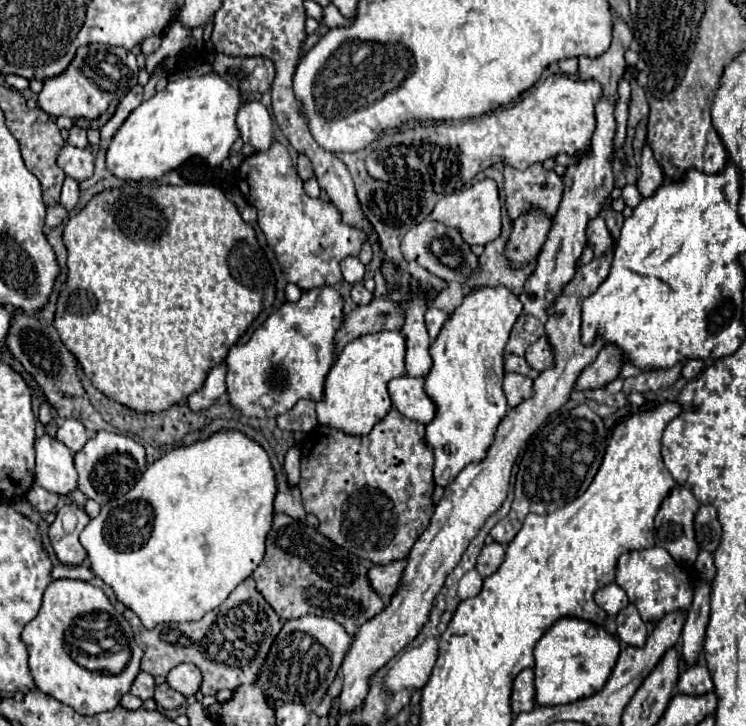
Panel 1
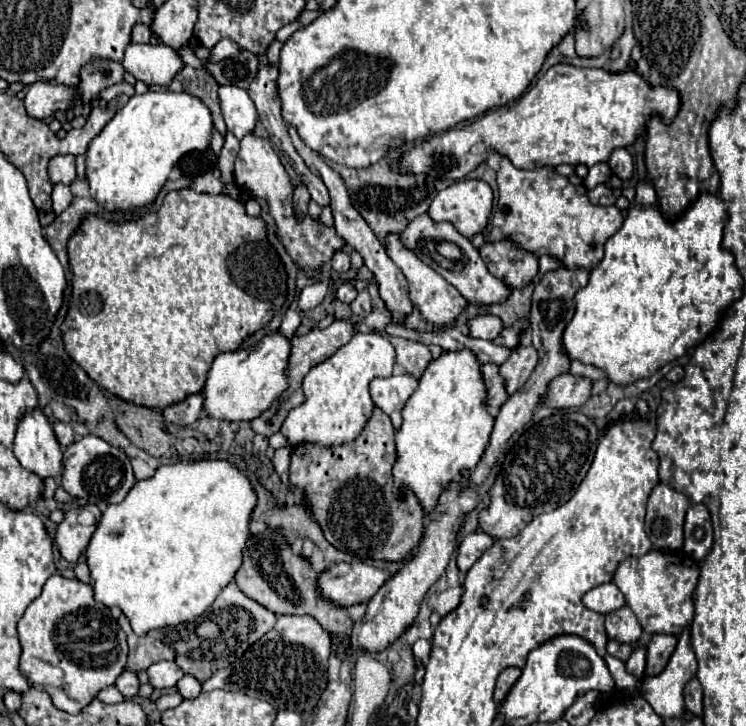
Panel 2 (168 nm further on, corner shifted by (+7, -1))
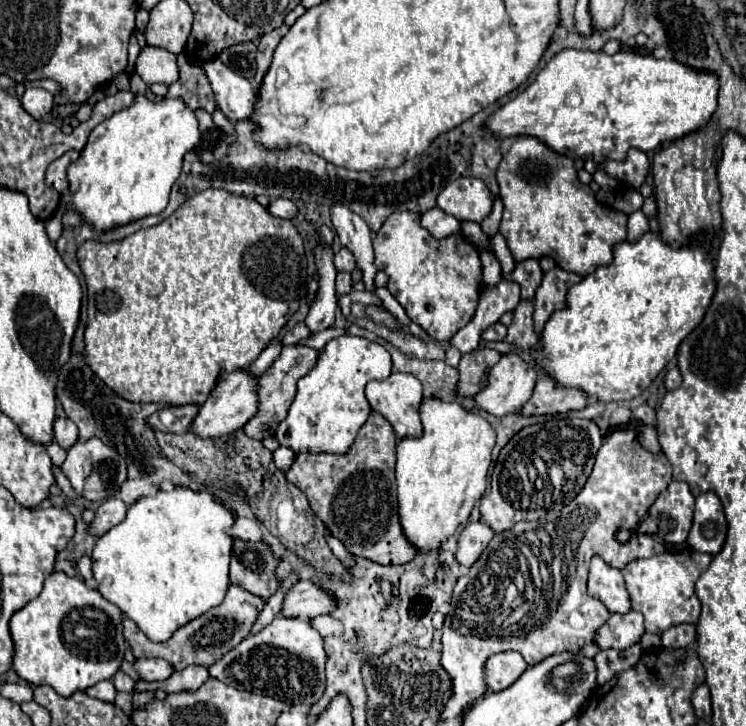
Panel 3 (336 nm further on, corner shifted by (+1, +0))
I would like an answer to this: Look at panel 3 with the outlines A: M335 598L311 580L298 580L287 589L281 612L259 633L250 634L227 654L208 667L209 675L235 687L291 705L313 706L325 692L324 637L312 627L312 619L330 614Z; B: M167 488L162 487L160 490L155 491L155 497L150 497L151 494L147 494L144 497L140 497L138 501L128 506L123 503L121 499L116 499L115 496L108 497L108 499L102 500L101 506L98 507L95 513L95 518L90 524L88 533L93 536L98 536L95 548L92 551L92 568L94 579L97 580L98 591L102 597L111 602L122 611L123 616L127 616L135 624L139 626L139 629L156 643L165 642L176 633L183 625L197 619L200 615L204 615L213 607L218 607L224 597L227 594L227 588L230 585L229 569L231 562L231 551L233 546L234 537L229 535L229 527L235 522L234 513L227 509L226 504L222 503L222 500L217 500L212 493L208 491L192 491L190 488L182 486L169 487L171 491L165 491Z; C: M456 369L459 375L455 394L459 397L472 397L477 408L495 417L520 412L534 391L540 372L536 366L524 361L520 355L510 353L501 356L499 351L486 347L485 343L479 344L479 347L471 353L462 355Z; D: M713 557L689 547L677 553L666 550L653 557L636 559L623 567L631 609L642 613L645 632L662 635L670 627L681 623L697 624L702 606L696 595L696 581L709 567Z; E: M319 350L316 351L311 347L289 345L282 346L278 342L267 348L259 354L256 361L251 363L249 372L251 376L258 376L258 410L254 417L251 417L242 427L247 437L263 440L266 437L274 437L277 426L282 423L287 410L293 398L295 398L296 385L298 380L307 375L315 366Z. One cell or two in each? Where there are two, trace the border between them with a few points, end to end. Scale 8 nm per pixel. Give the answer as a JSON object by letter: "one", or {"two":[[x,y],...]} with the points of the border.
{"A":{"two":[[279,614],[295,617],[310,620]]},"B":{"two":[[128,506],[124,518],[98,536]]},"C":{"two":[[502,356],[488,371],[484,384],[473,397]]},"D":"one","E":{"two":[[282,346],[276,357],[258,376]]}}

